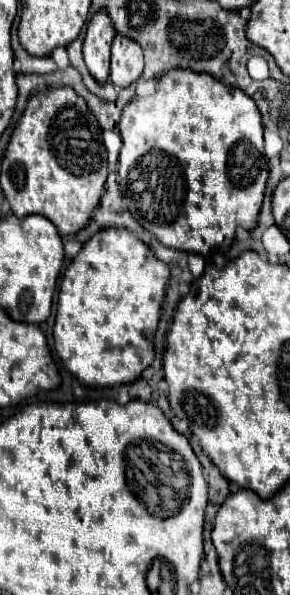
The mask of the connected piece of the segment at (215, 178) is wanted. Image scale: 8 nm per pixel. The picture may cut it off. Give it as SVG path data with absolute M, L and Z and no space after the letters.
M169 70L165 76L157 80L157 88L149 96L137 96L129 102L129 106L123 108L121 120L119 120L119 132L123 140L123 148L119 152L119 188L123 190L123 200L133 214L133 218L149 232L153 234L163 246L183 250L183 252L195 252L201 256L213 256L221 252L223 248L227 250L235 238L235 230L241 226L245 230L251 230L257 226L257 216L259 208L263 202L263 192L265 192L265 182L267 182L267 158L263 154L263 124L261 124L261 114L253 98L249 98L245 92L239 88L229 88L221 80L213 78L211 74L199 74L195 70Z

